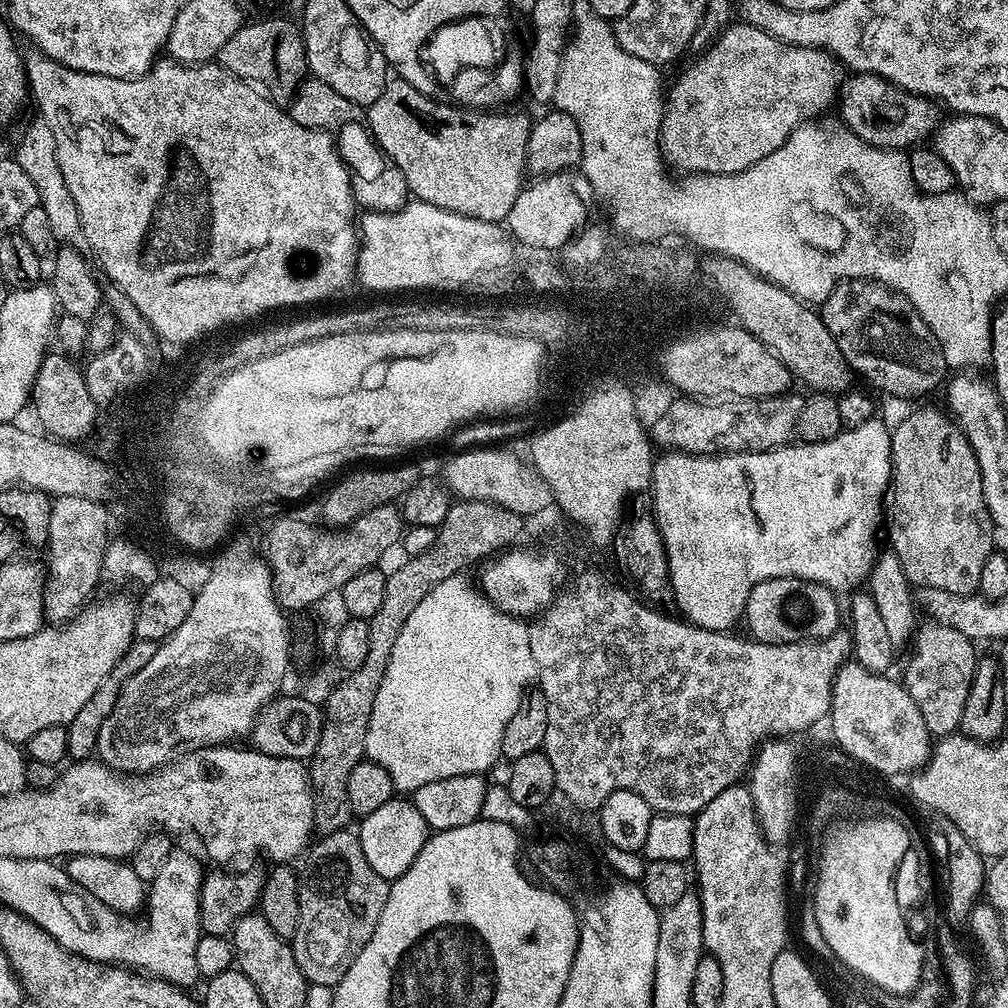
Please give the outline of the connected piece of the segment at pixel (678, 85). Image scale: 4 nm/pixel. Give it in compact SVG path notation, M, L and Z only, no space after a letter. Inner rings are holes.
M732 22L725 27L724 31L699 53L700 56L676 81L672 84L672 89L668 92L668 105L663 105L662 119L660 120L660 150L664 158L664 163L669 169L677 168L680 174L707 174L710 176L729 176L735 172L746 170L750 166L754 166L754 162L762 162L762 158L766 158L766 154L774 154L774 150L778 150L778 146L782 146L782 142L786 142L786 138L796 129L799 124L807 124L815 121L817 117L828 107L833 107L834 101L837 99L842 83L842 65L829 52L823 48L807 48L806 46L790 46L786 42L782 42L778 38L774 38L770 34L766 34L762 30L758 30L754 26L743 22Z

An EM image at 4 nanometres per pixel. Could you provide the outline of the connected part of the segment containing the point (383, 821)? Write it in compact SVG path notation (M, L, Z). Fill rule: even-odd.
M393 798L386 802L386 806L378 806L374 814L363 817L359 824L358 835L362 854L366 854L366 862L370 862L373 870L382 874L382 878L389 882L410 870L414 858L418 858L422 846L430 835L426 818L418 814L418 806L414 806L408 798Z

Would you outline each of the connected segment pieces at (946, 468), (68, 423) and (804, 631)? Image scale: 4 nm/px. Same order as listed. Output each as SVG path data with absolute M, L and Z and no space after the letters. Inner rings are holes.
M916 408L909 414L905 420L900 420L891 429L892 434L892 477L888 483L888 489L884 495L884 506L882 509L882 524L888 528L888 540L890 550L894 554L898 554L898 562L902 562L902 570L906 574L908 583L916 588L933 588L934 590L946 590L950 594L962 594L963 596L971 596L980 587L980 579L982 578L982 565L985 564L986 558L990 558L990 554L994 550L992 544L992 532L994 533L994 525L988 507L984 501L982 494L982 476L978 470L978 462L974 458L973 450L968 444L968 440L960 433L960 429L955 423L943 420L936 412L931 412L928 408Z
M48 354L44 357L32 388L30 400L34 406L36 403L36 416L41 424L39 427L49 437L61 442L88 440L98 423L98 406L94 398L90 398L81 365L76 365L77 361L67 354L55 355Z
M770 578L758 582L744 603L743 623L748 623L751 639L761 644L802 644L824 640L841 627L837 593L818 582L802 578Z

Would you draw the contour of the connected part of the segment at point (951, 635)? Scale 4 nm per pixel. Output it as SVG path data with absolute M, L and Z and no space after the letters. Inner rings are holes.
M931 622L921 623L916 628L911 648L902 677L903 686L910 698L914 698L914 706L922 710L922 722L926 722L933 737L951 736L960 726L962 706L966 706L966 694L970 694L978 652L972 649L975 648L973 641L958 634L958 630Z

